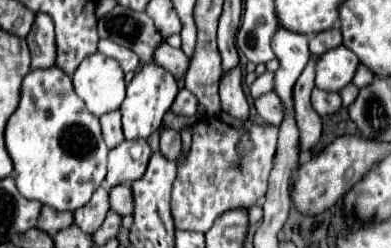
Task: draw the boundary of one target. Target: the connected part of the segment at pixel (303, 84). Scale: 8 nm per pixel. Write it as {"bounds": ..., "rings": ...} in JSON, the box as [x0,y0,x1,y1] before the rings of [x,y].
{"bounds":[294,61,322,153],"rings":[[[312,61],[302,71],[300,79],[294,85],[294,119],[300,131],[300,153],[308,153],[314,149],[314,145],[320,141],[322,135],[322,119],[310,105],[310,91],[314,89],[314,69]]]}

